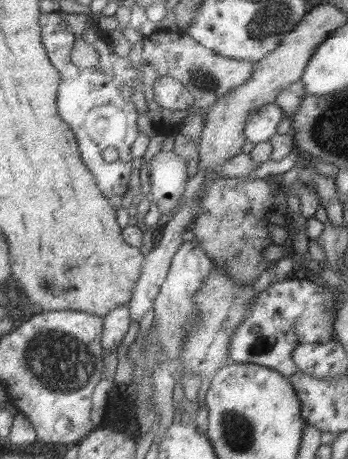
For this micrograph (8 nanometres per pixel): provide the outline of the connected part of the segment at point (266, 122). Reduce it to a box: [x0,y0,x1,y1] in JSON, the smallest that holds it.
[243,102,285,144]

